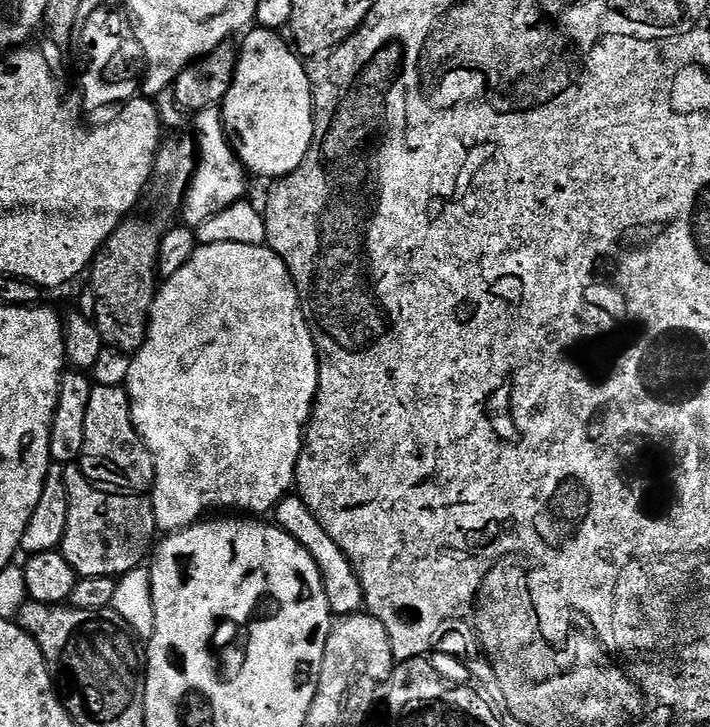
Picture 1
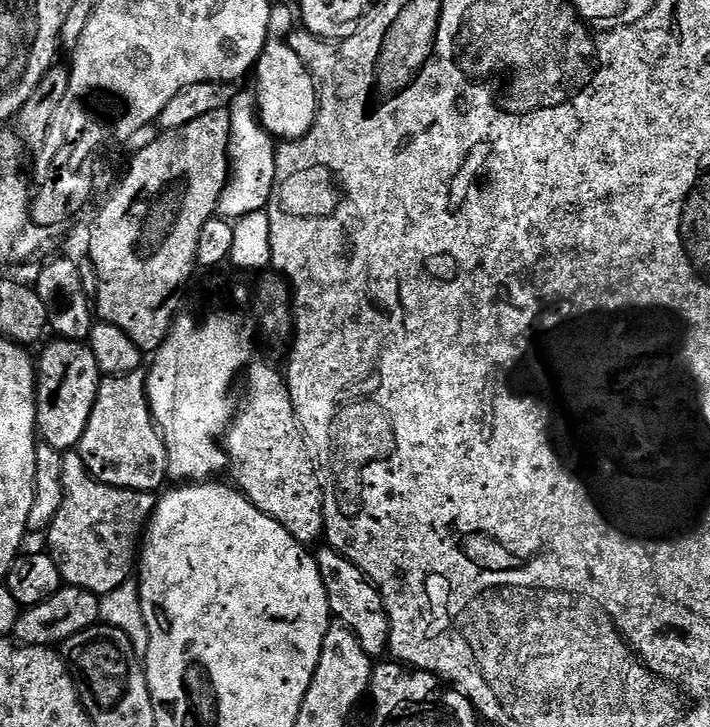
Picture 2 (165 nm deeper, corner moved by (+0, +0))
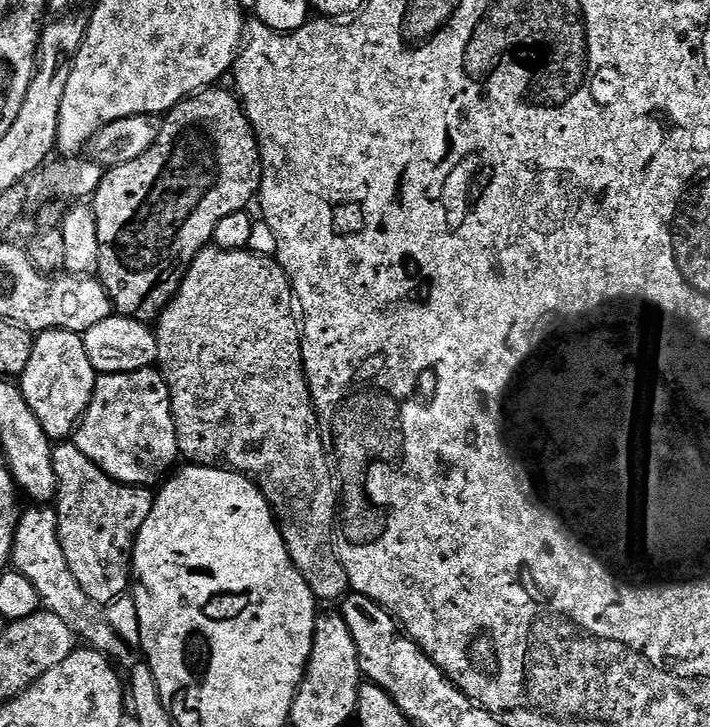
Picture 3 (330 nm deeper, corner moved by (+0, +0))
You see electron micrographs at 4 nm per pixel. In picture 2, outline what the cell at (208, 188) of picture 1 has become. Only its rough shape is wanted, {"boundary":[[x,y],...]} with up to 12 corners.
{"boundary":[[251,91],[231,97],[228,181],[217,213],[267,209],[277,141]]}

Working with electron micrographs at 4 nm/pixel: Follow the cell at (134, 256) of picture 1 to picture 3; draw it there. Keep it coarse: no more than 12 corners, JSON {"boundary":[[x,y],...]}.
{"boundary":[[235,91],[172,107],[90,205],[113,309],[152,322],[257,199]]}

